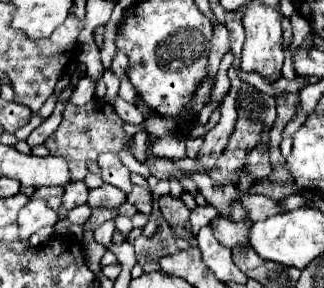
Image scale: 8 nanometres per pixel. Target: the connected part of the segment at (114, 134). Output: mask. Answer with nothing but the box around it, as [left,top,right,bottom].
[45,98,127,182]

